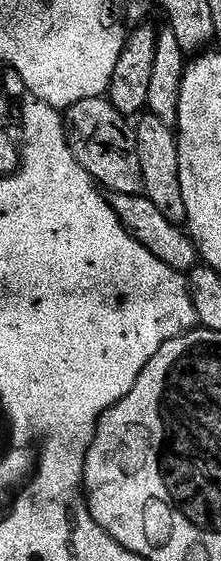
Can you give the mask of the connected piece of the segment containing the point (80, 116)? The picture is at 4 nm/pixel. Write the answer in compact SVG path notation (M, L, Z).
M105 97L83 99L64 110L65 138L81 166L93 176L102 190L119 195L138 196L144 190L139 167L137 138L131 132L130 122Z

